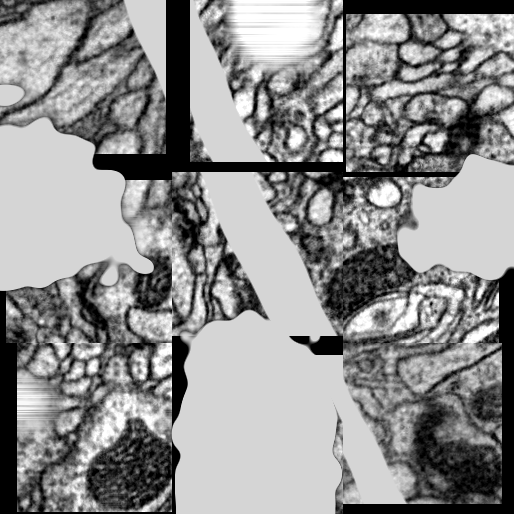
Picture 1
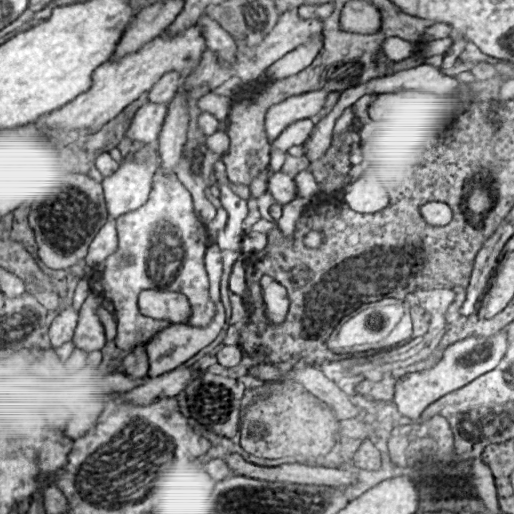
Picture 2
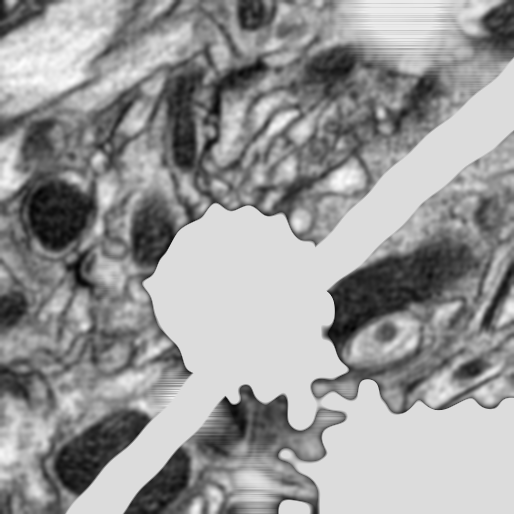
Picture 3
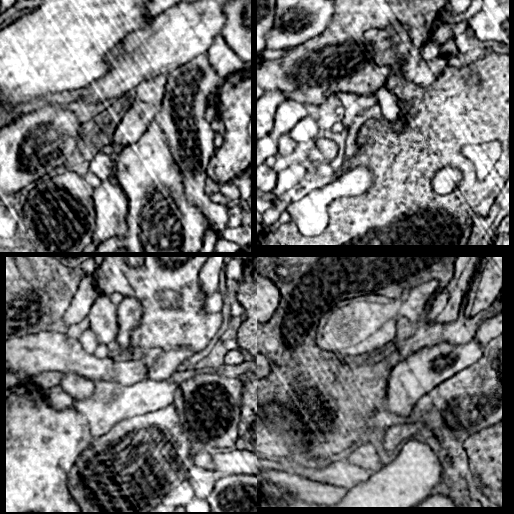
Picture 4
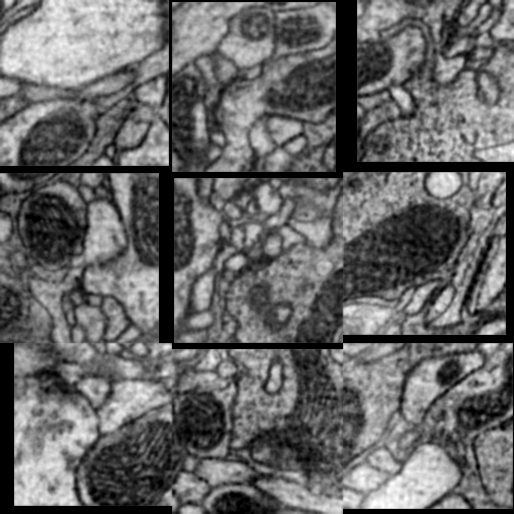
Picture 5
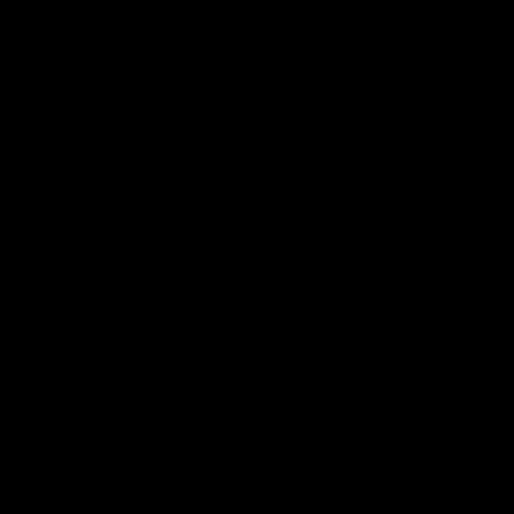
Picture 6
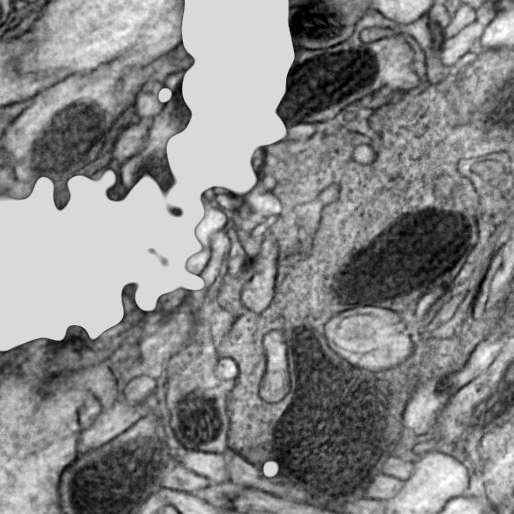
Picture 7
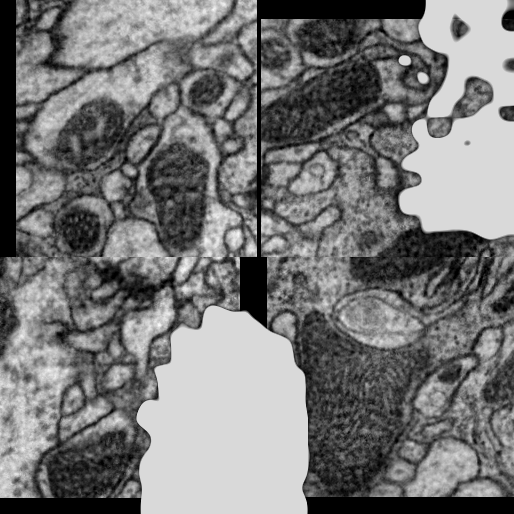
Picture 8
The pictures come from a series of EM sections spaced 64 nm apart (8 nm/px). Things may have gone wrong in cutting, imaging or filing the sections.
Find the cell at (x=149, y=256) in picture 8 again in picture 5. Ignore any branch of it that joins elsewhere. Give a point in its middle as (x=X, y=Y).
(x=105, y=238)

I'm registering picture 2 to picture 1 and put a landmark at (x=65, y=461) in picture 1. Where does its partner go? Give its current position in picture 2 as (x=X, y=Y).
(x=55, y=460)

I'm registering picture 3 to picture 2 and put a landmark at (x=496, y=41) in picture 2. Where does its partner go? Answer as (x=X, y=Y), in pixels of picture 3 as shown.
(x=476, y=23)

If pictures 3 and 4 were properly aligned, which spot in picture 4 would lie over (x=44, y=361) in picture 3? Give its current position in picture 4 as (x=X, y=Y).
(x=65, y=374)

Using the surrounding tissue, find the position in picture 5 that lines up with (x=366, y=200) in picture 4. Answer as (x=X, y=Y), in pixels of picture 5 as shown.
(x=363, y=204)

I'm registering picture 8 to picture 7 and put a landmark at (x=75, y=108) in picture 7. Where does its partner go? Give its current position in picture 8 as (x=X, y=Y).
(x=91, y=108)

